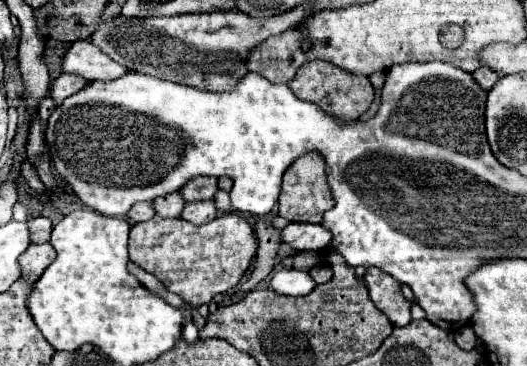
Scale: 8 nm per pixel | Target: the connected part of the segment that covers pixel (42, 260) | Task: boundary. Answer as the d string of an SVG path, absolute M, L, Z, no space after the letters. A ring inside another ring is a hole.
M31 243L27 247L27 251L19 257L19 267L21 267L21 277L27 283L35 283L43 271L55 261L55 249L49 243L43 245L35 245Z

